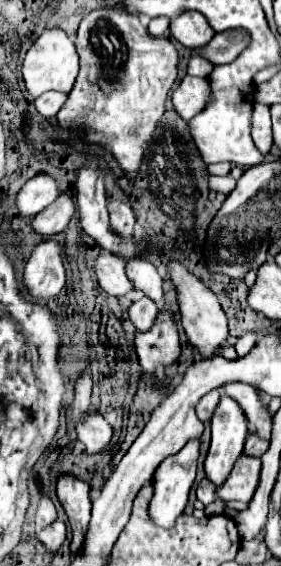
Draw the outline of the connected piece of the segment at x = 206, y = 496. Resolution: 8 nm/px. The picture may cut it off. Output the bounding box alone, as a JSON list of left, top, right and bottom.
[197,479,215,507]

